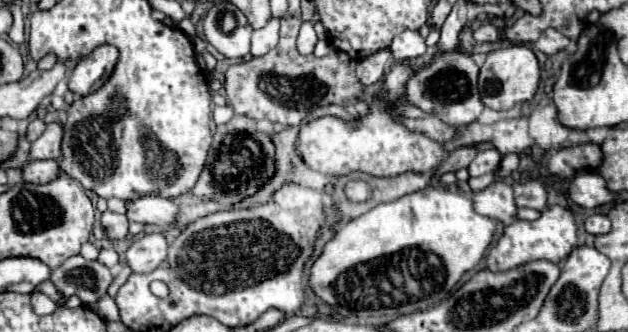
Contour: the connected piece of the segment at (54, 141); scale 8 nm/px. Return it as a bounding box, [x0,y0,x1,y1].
[29,123,63,159]

